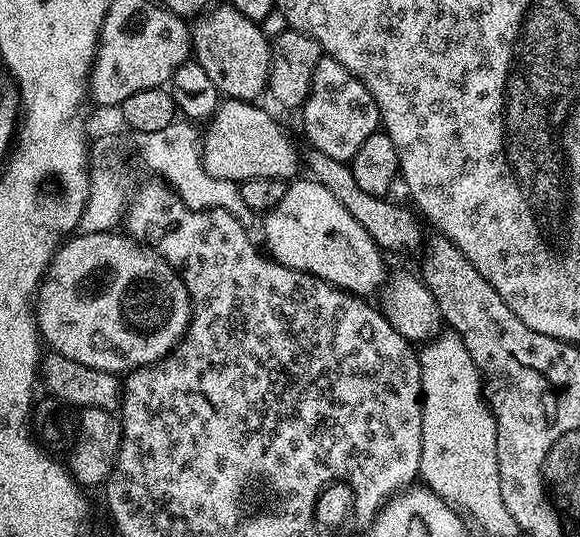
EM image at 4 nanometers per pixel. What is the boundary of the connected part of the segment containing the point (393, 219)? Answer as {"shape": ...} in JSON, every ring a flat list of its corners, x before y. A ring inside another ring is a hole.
{"shape":[[307,147,304,152,304,168,305,171,306,168,310,171,307,172,309,179,320,182,320,186,324,186,331,194,336,194,336,198,340,198,340,206,344,206,344,210,348,210,348,214,352,214,352,218,356,218,356,222,360,222,360,226,368,230,368,234,377,242,383,253,414,251,417,253,423,247,423,221,416,215,415,209,397,204,394,198,373,196,367,194,365,190,360,190,356,178,352,178,352,170,347,161,328,158,328,154]]}

